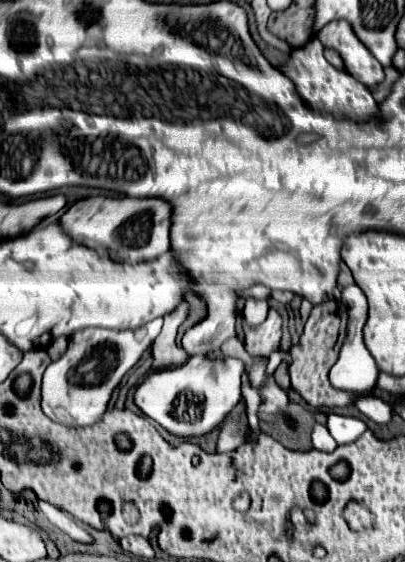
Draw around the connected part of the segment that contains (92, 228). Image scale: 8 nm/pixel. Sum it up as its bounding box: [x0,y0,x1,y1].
[62,197,172,261]

